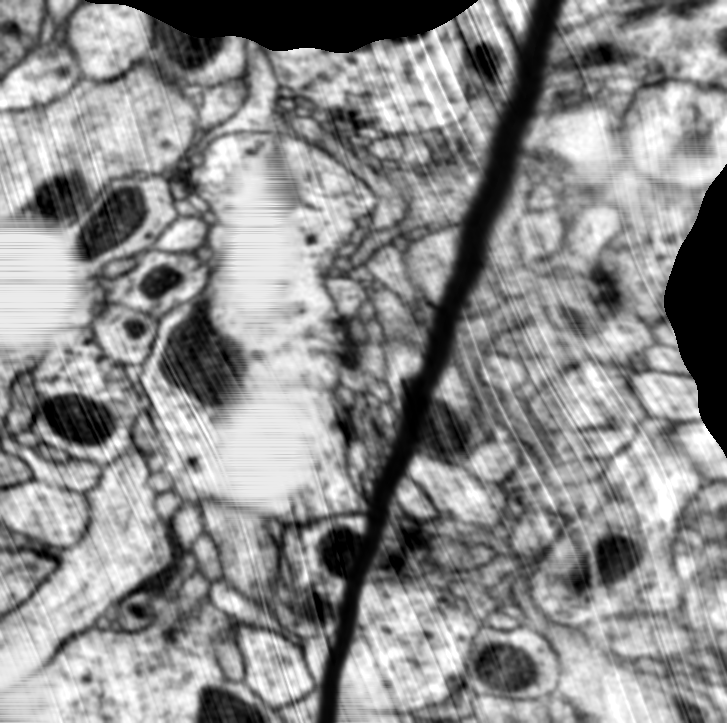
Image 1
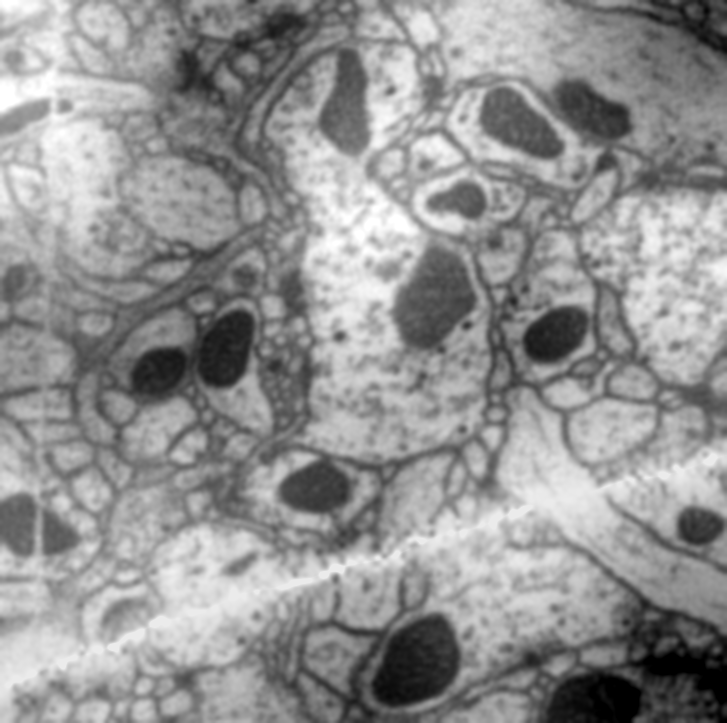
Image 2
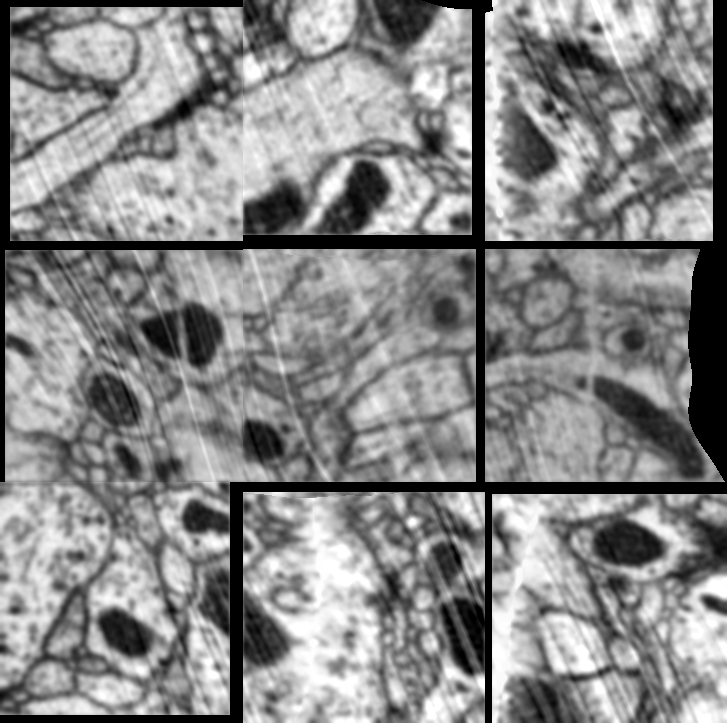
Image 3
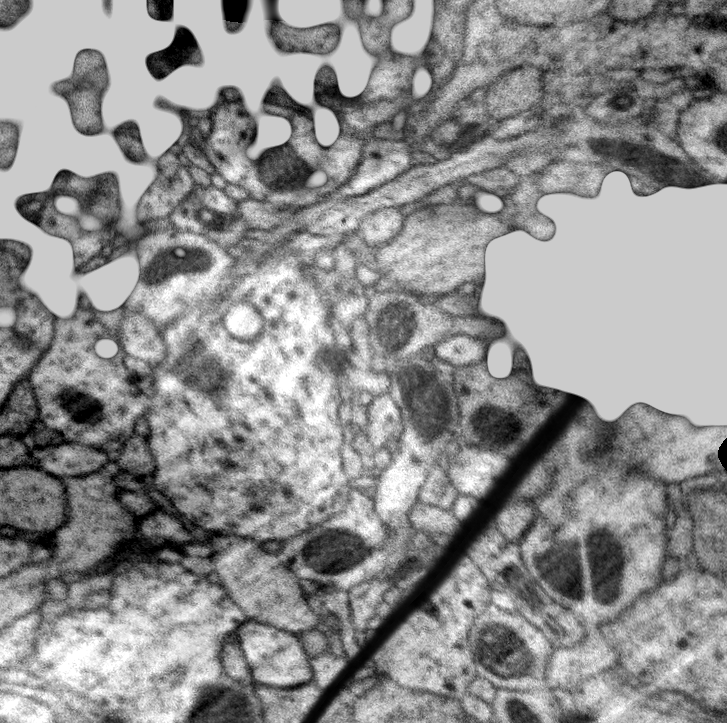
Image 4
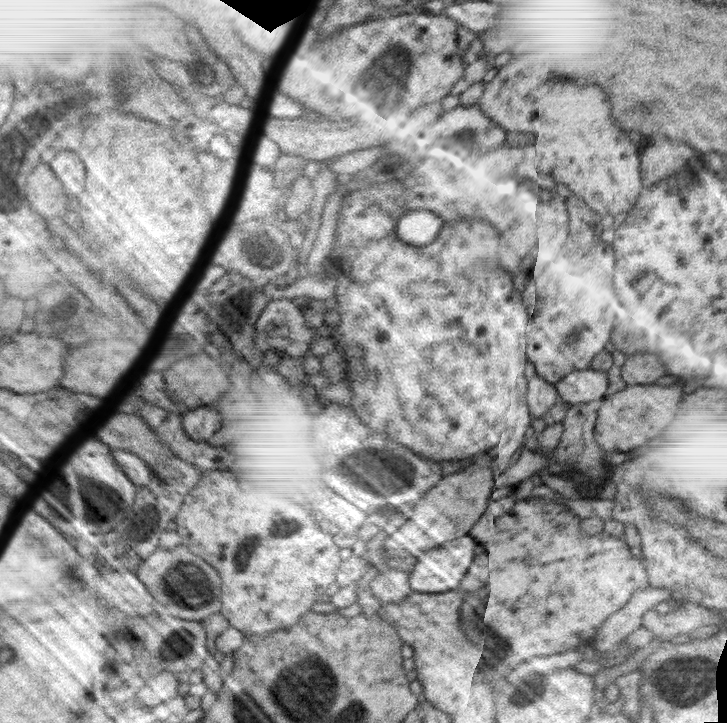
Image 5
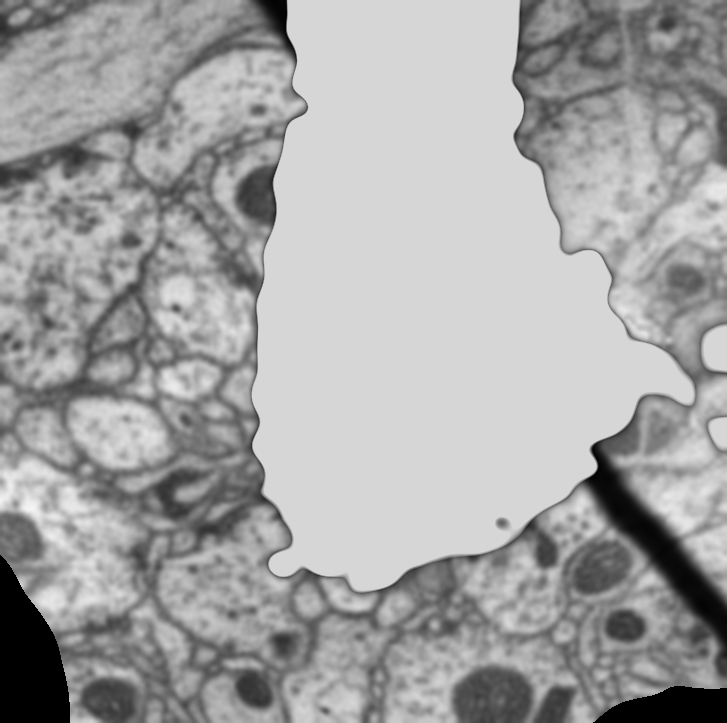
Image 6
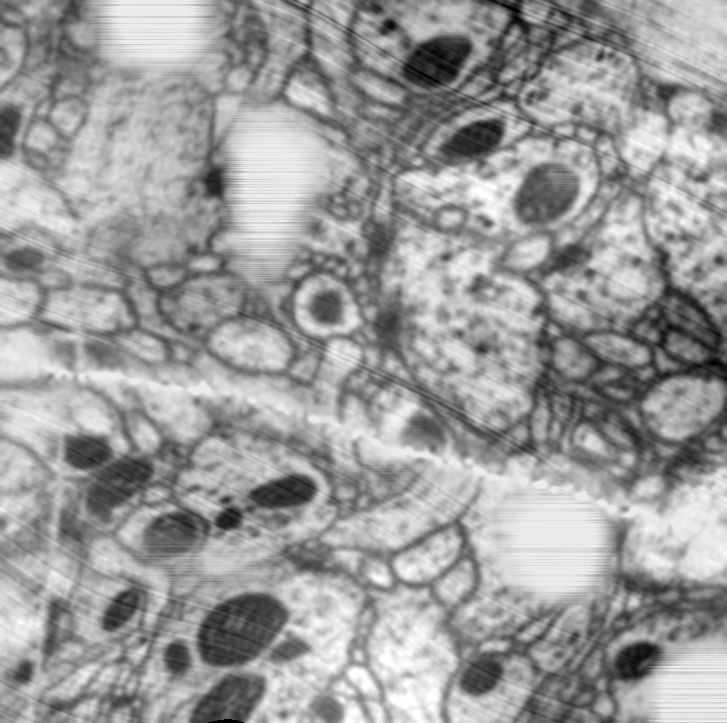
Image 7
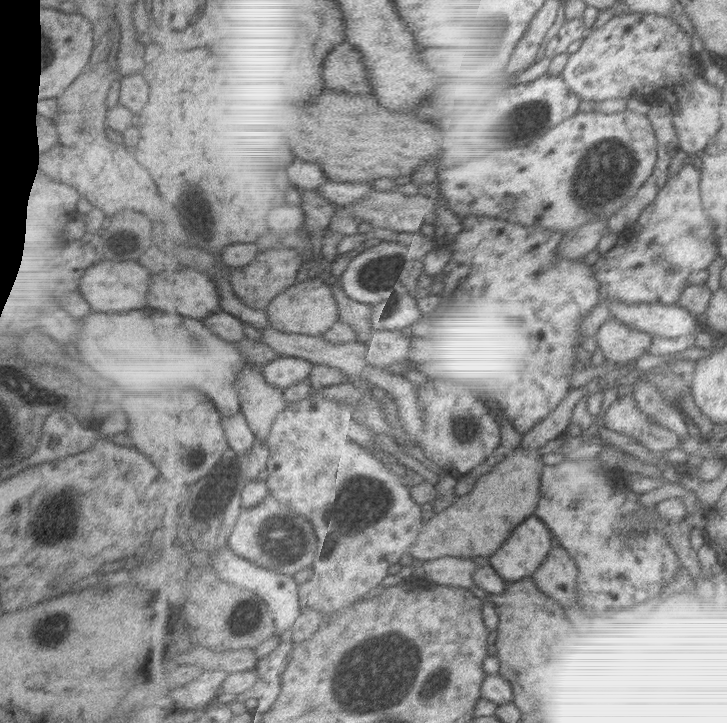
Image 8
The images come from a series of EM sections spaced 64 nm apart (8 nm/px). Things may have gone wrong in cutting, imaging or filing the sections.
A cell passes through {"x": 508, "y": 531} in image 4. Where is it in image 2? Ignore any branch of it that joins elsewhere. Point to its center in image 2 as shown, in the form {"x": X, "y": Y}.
{"x": 89, "y": 487}

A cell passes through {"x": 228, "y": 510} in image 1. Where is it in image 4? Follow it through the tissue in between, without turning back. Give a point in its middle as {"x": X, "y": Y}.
{"x": 268, "y": 591}

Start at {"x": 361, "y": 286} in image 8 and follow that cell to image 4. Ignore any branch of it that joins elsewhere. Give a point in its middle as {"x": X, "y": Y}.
{"x": 385, "y": 418}

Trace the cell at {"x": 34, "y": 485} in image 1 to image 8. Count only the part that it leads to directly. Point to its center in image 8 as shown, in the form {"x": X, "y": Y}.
{"x": 726, "y": 380}

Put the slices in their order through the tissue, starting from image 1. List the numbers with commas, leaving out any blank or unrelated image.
1, 2, 3, 4, 5, 6, 7, 8

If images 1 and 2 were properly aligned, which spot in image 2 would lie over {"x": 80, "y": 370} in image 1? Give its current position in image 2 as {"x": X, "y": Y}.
{"x": 553, "y": 278}

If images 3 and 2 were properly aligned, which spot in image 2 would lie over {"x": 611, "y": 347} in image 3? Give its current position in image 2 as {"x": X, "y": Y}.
{"x": 35, "y": 69}

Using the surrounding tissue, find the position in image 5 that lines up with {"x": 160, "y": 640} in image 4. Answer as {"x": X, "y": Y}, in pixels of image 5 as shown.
{"x": 537, "y": 570}

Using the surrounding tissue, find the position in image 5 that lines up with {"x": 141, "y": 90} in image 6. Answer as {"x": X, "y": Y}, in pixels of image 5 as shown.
{"x": 629, "y": 96}

